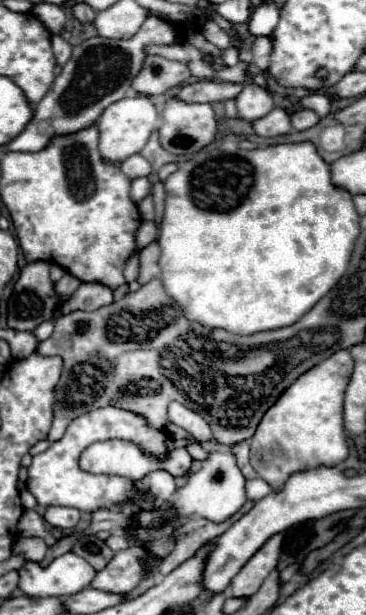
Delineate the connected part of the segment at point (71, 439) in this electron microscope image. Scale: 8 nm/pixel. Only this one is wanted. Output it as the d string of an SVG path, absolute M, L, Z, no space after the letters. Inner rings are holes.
M101 407L95 411L87 411L83 415L79 415L77 419L73 419L69 423L69 429L65 431L65 435L55 441L53 445L49 445L47 451L39 453L33 457L33 463L29 467L29 479L27 479L27 489L35 495L37 503L43 507L49 505L63 505L63 507L75 507L79 511L97 511L103 507L113 507L113 505L121 505L125 501L131 501L135 497L135 489L143 495L151 495L159 501L171 499L171 495L177 489L177 481L171 473L159 469L159 471L151 471L147 473L143 479L139 481L129 481L123 479L119 475L93 475L93 473L85 473L79 467L79 457L81 453L97 443L97 441L105 441L105 439L125 439L135 443L145 455L157 457L157 459L167 459L169 449L167 449L167 431L155 429L147 423L147 419L143 419L141 415L133 413L133 411L125 411L119 407Z

